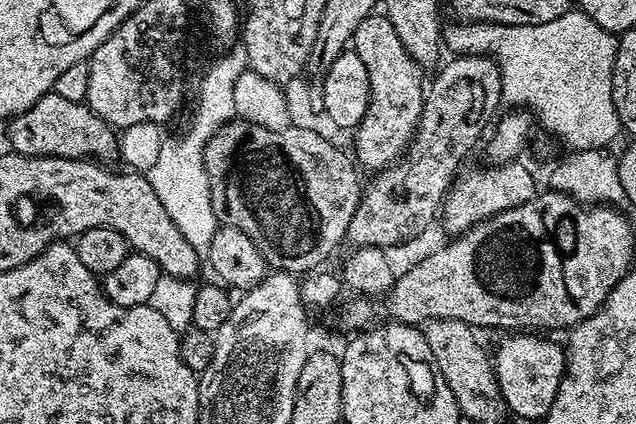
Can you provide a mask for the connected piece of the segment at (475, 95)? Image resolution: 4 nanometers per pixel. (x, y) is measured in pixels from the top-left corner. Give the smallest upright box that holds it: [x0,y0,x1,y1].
[348,55,501,249]

